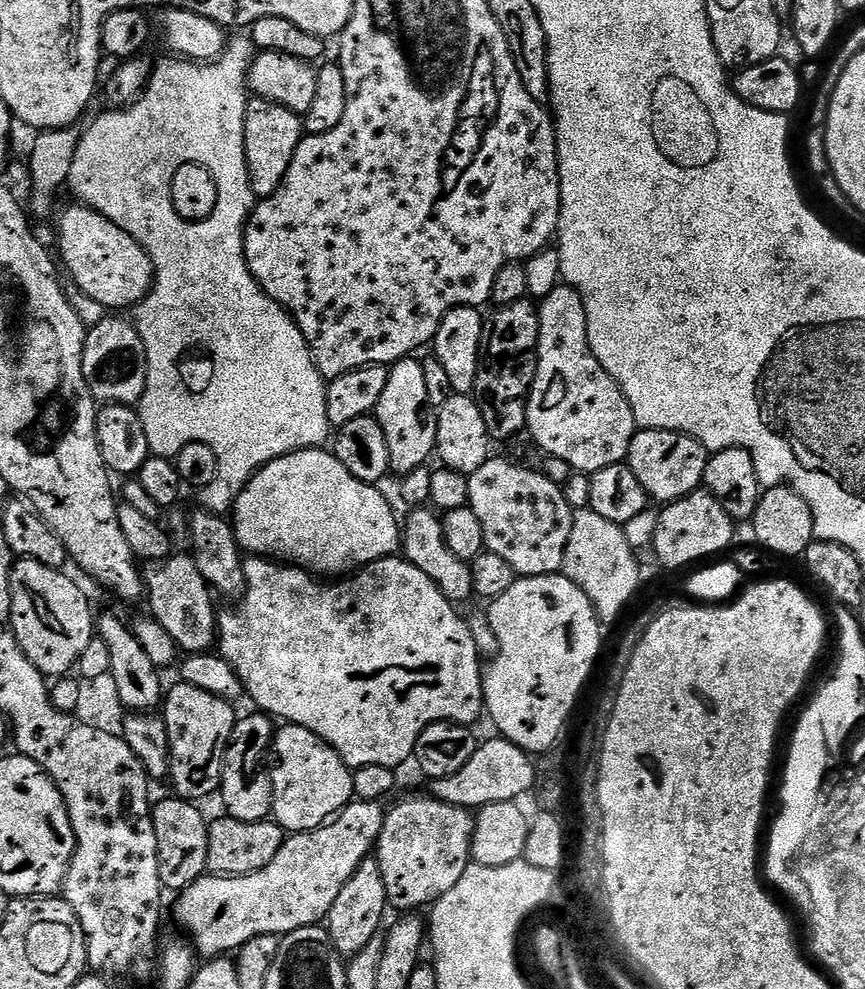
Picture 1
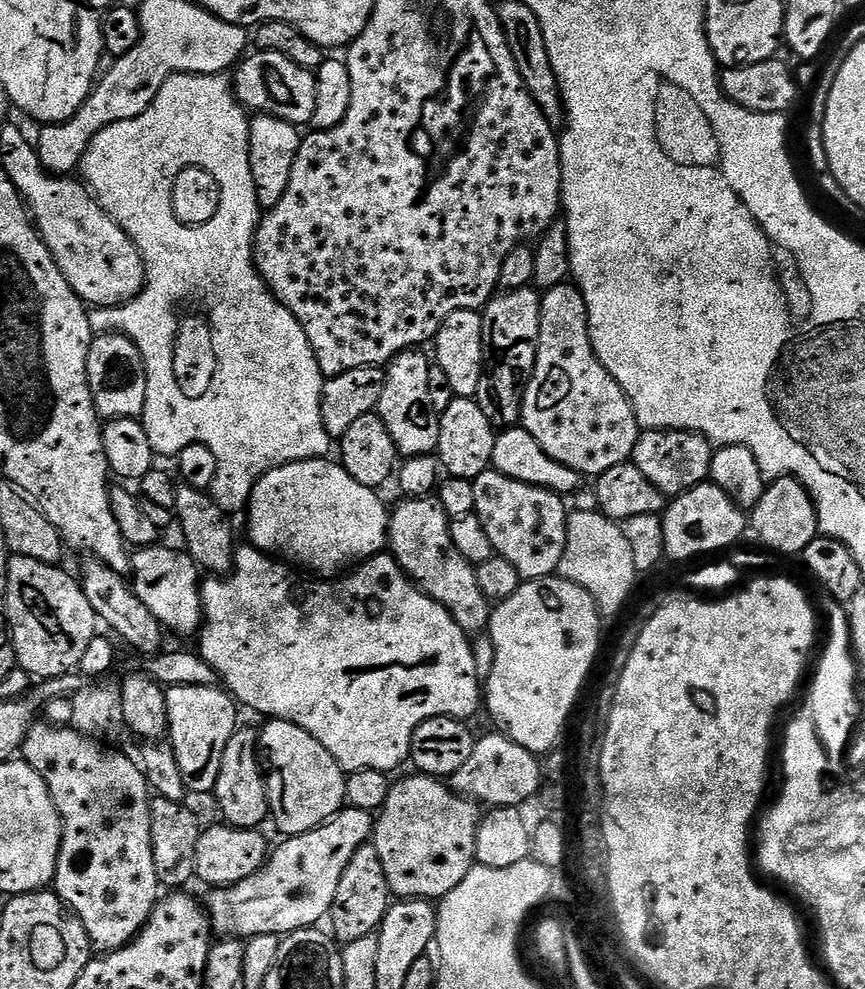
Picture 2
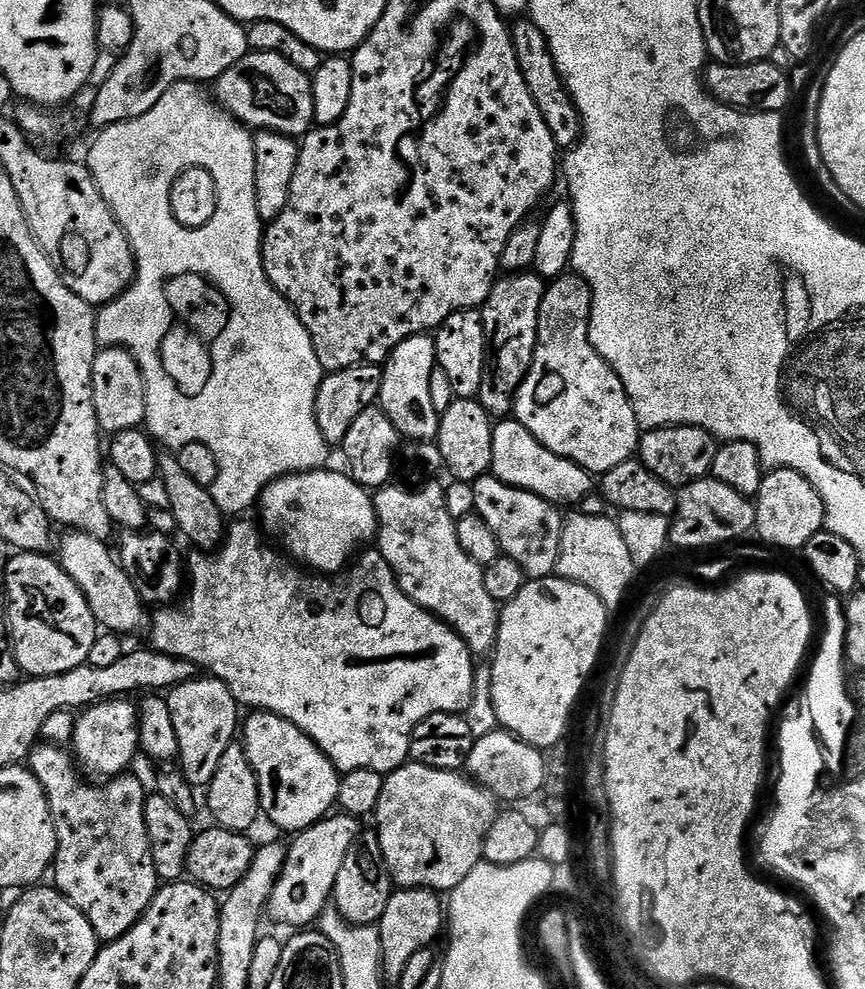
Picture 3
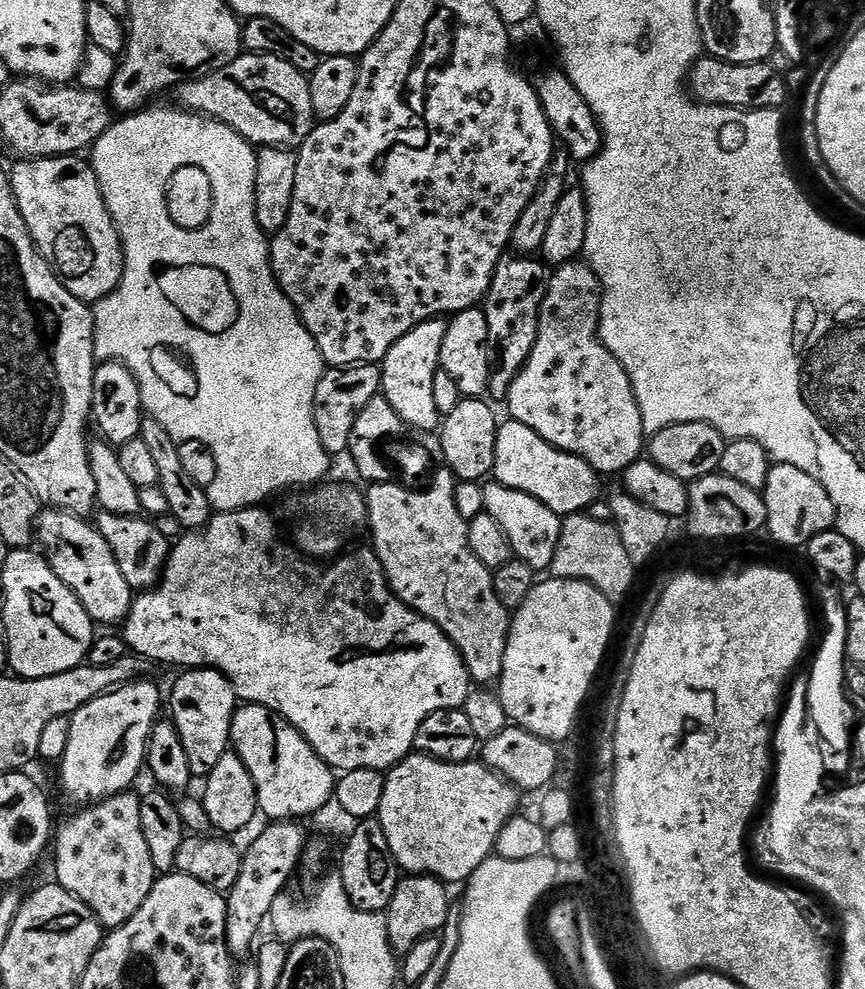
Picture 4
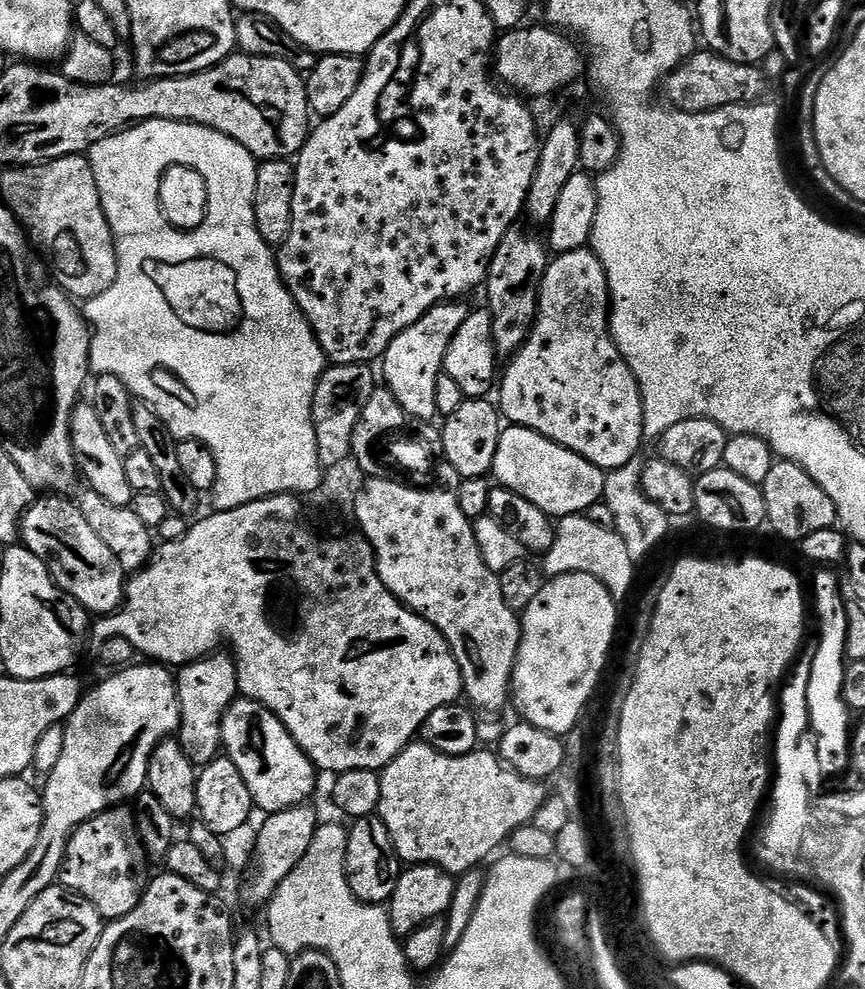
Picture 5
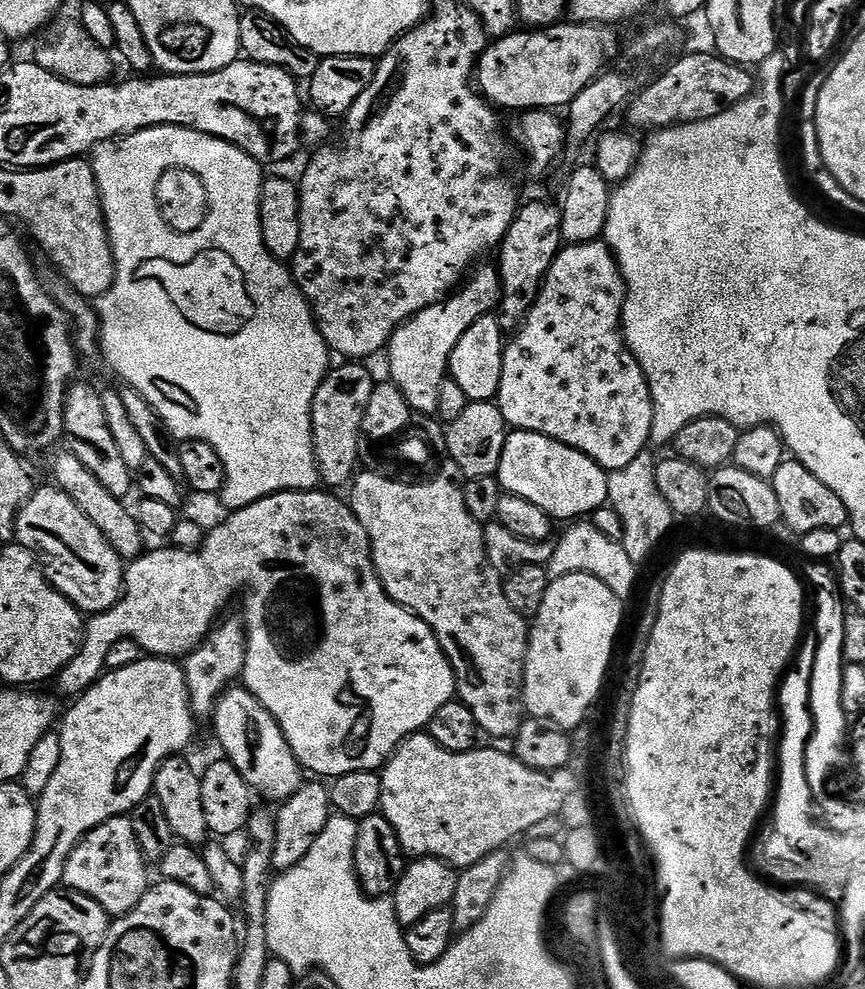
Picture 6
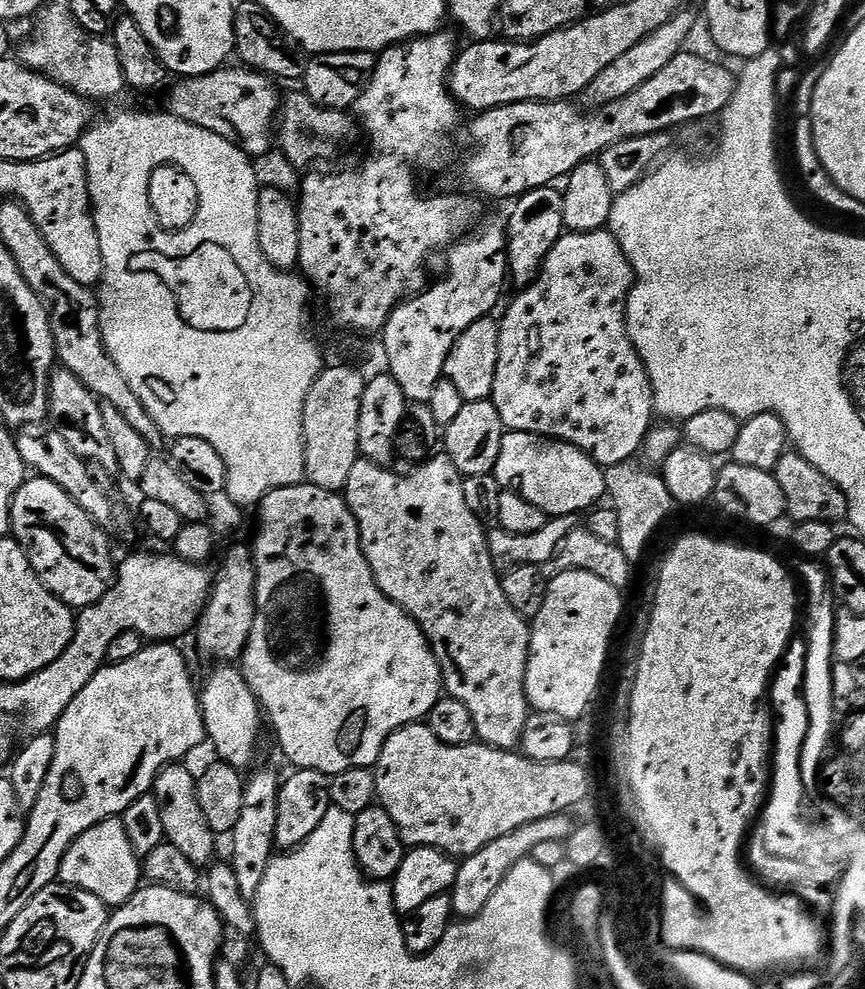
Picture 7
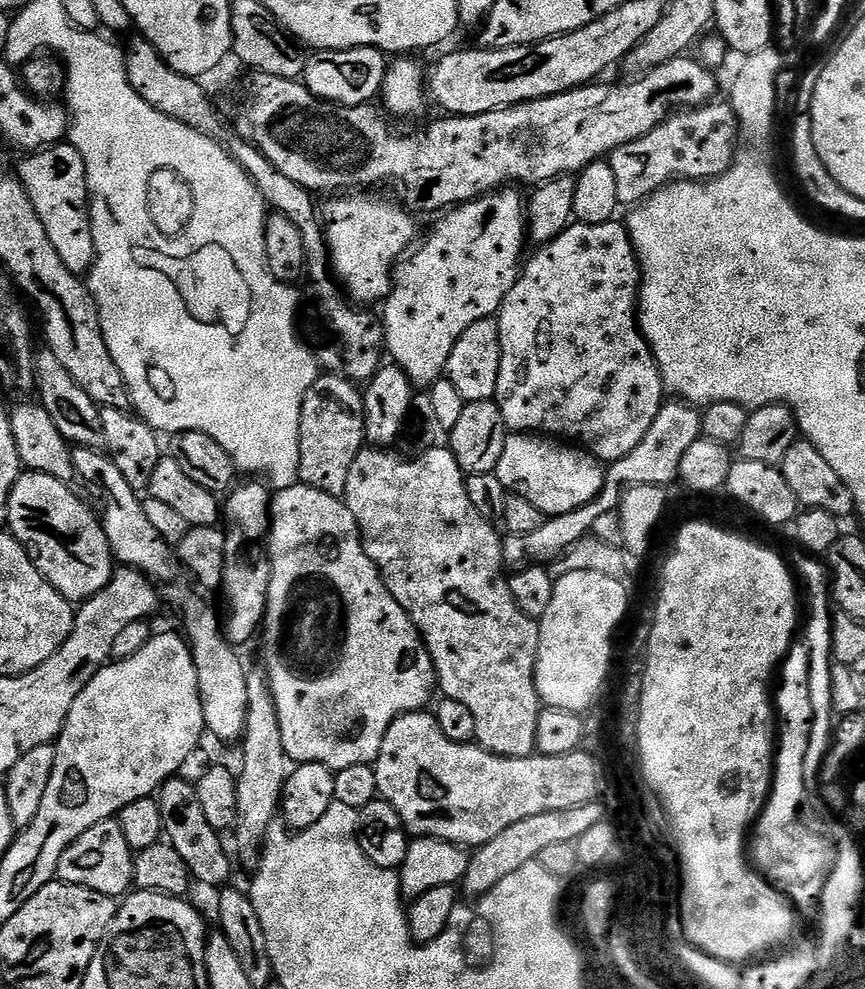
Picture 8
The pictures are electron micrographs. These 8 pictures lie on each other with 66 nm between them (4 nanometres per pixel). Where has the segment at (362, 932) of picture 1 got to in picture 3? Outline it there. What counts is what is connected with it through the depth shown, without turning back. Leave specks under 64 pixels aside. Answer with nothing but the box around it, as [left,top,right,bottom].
[331,831,394,926]

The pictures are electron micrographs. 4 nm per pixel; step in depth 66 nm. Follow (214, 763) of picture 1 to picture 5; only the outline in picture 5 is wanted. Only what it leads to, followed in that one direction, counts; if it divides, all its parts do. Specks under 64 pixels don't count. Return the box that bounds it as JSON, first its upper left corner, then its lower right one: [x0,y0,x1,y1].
[176,650,240,766]

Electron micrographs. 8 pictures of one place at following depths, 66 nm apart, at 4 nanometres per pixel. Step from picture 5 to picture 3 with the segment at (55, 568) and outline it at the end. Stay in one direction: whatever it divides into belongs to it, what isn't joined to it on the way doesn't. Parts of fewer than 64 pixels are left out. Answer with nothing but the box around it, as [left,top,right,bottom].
[58,530,146,638]

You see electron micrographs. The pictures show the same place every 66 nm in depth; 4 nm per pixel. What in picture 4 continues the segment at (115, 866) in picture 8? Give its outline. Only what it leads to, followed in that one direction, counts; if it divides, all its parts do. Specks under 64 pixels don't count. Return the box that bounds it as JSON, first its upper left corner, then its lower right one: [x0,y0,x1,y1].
[54,791,158,930]

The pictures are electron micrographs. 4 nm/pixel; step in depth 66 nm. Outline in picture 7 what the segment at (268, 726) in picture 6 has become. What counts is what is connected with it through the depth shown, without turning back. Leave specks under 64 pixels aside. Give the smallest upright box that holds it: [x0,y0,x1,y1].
[199,666,262,766]

